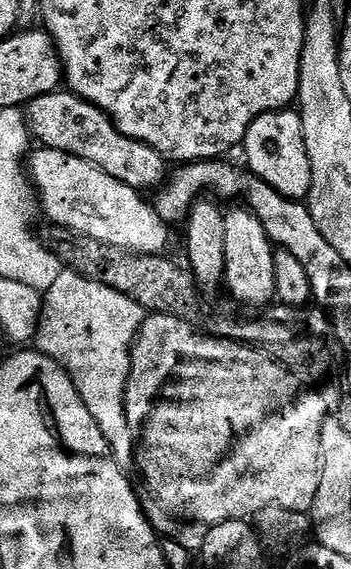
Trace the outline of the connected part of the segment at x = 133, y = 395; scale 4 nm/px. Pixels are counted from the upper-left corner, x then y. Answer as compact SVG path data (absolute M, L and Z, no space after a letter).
M150 314L138 330L138 337L130 347L130 375L126 385L126 415L134 433L134 457L137 473L142 473L149 493L169 514L188 522L199 522L206 527L219 526L225 522L241 522L253 519L269 506L279 506L297 514L304 514L314 507L316 492L320 492L322 475L322 453L320 436L328 420L326 399L321 398L317 389L307 388L295 375L291 374L276 358L254 349L232 342L228 338L212 338L199 327L191 326L176 316Z

